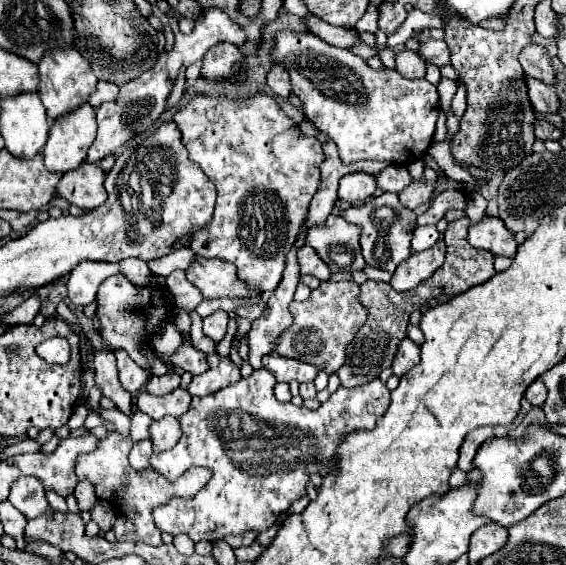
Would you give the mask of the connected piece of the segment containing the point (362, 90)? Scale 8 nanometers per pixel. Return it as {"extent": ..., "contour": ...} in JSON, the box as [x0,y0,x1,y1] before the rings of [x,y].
{"extent":[270,30,438,166],"contour":[[[278,30],[274,34],[274,48],[270,50],[272,64],[280,64],[290,74],[292,92],[302,98],[304,114],[322,132],[326,132],[338,146],[342,162],[356,160],[380,160],[396,166],[408,166],[426,156],[428,146],[434,138],[434,128],[438,120],[438,92],[428,80],[406,80],[396,70],[372,70],[358,54],[330,46],[322,38],[296,30]]]}

